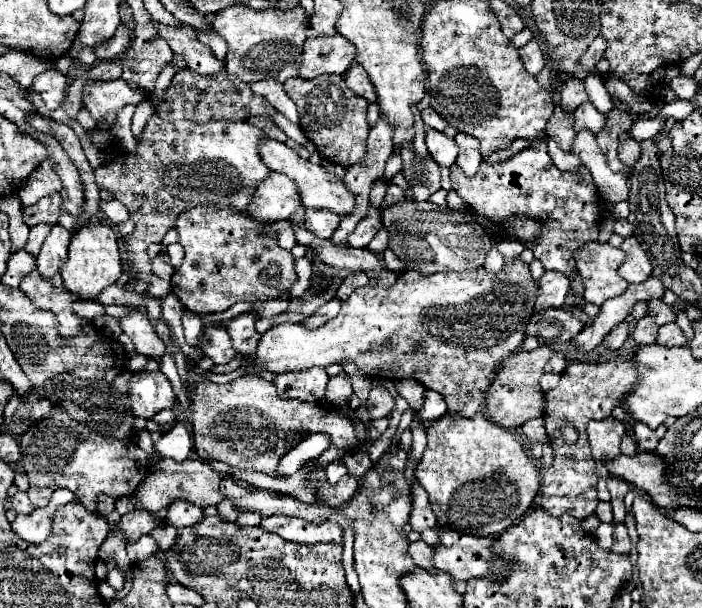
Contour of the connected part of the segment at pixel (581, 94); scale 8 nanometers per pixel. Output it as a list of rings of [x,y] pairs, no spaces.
[[[570,77],[564,87],[560,89],[560,97],[562,97],[562,109],[566,109],[568,113],[574,113],[574,109],[578,109],[586,99],[586,91],[584,91],[584,85],[582,85],[582,79],[574,79]]]

